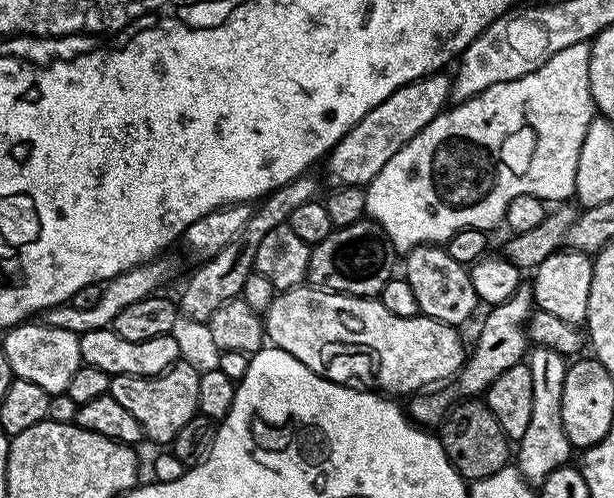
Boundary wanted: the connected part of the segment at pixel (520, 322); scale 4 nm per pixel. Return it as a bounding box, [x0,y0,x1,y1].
[408,281,535,429]

